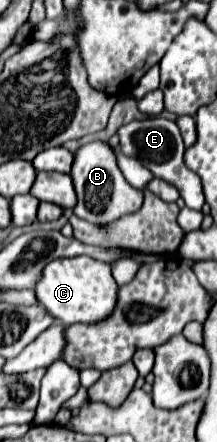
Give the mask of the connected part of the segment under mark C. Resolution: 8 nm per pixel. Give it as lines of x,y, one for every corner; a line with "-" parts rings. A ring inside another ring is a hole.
74,256
48,262
34,286
34,294
54,318
58,318
64,326
70,326
78,322
98,322
100,318
112,314
112,306
116,306
118,296
118,284
114,282
106,262
94,260
90,256

